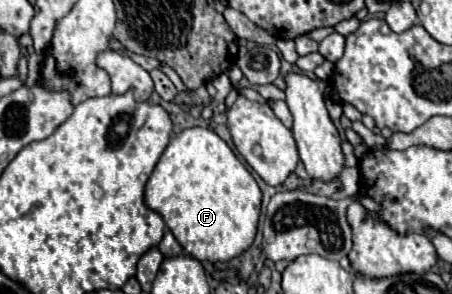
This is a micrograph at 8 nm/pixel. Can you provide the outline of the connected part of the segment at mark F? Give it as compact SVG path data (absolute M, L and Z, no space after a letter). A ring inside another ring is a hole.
M186 128L172 138L146 184L144 198L148 208L164 218L184 252L200 262L228 262L254 242L262 190L228 144L210 128Z

